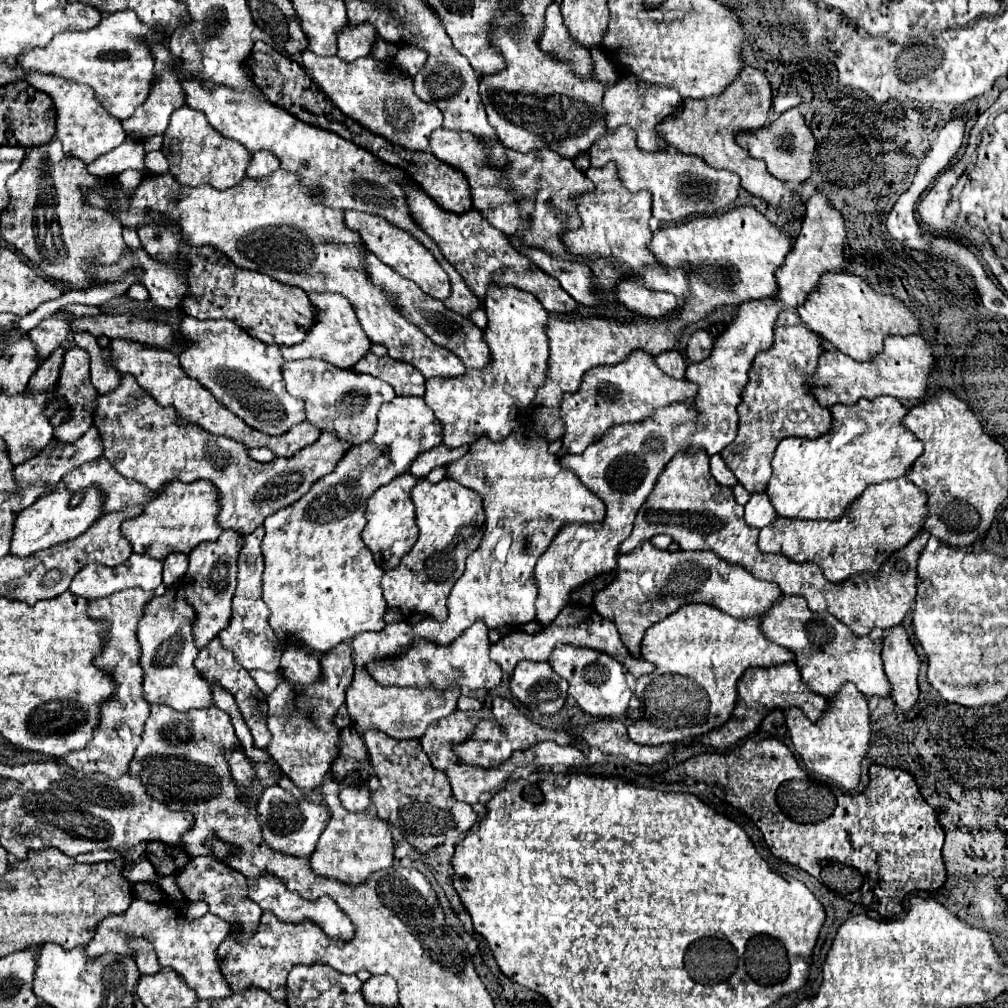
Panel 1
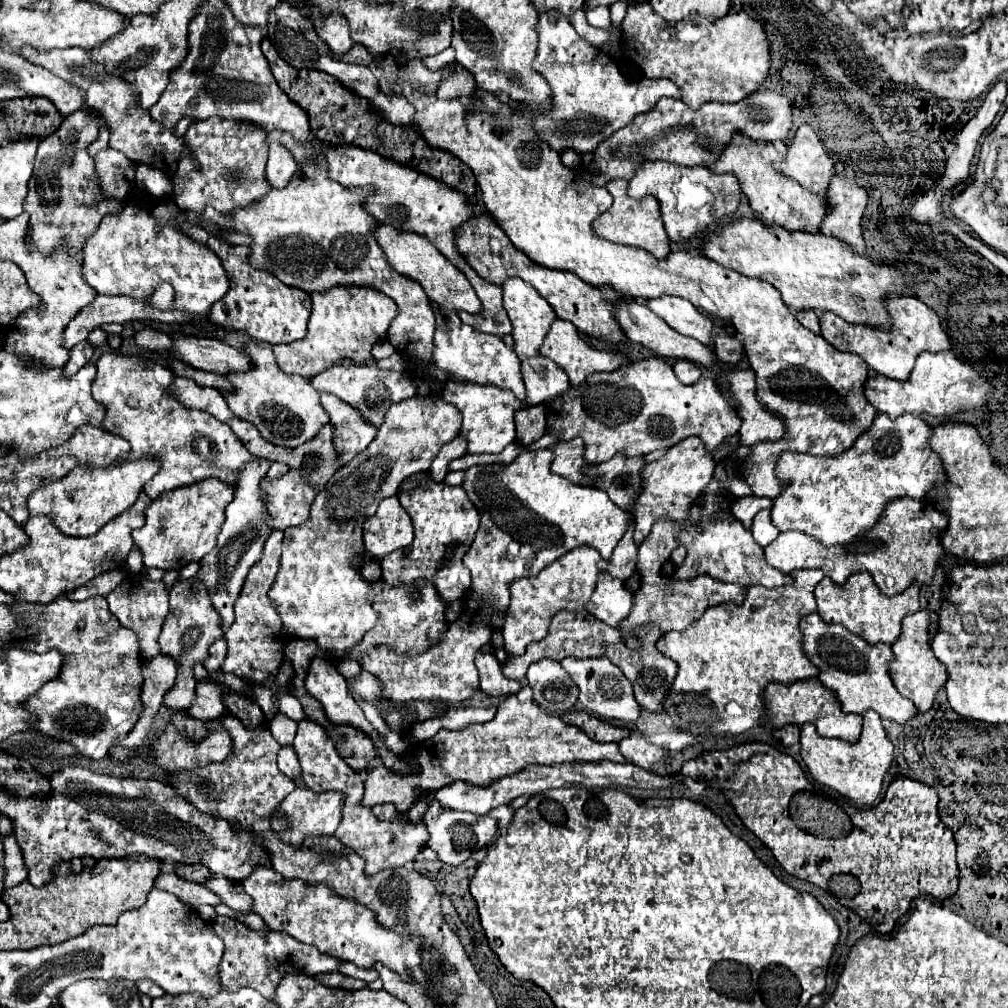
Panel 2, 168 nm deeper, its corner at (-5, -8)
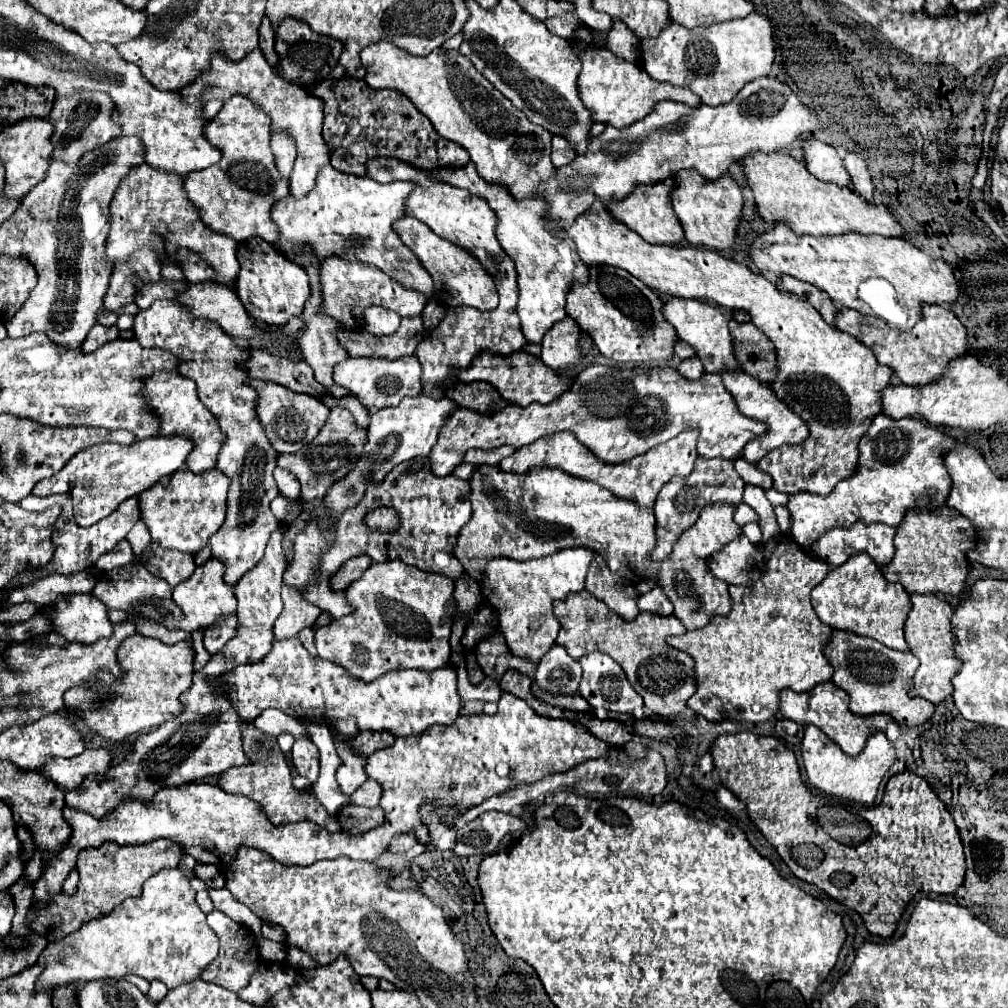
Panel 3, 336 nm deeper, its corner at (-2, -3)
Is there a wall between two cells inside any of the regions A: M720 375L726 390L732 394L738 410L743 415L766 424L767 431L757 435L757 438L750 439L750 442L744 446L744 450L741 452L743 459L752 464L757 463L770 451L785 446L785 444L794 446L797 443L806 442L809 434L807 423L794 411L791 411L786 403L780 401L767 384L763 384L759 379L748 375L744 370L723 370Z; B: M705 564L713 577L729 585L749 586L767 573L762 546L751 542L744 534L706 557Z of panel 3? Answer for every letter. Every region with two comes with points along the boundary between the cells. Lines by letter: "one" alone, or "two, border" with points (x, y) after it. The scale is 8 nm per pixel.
A: one
B: one

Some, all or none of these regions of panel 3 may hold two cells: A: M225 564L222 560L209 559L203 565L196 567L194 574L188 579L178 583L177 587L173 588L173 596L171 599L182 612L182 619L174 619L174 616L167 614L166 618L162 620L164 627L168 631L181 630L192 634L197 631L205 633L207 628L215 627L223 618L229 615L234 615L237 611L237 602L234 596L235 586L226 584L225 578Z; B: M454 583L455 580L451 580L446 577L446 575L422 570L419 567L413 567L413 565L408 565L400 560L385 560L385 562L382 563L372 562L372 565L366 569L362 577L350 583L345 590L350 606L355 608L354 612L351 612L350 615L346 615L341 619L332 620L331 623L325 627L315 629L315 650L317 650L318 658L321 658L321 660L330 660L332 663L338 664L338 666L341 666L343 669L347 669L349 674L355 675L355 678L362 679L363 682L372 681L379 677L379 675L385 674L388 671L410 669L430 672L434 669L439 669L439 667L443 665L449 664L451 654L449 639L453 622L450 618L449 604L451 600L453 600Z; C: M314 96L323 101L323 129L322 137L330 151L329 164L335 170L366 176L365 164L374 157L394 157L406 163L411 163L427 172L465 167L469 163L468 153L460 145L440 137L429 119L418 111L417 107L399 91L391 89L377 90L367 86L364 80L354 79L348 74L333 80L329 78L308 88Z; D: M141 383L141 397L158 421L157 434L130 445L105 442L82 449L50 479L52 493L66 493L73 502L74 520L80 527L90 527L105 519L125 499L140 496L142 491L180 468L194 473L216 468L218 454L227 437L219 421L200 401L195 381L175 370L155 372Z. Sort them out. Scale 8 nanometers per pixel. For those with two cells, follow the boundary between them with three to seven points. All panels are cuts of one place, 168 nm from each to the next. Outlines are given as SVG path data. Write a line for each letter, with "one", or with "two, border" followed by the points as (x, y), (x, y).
A: one
B: one
C: one
D: two, border (156, 434), (177, 434), (184, 436), (191, 443), (184, 466)

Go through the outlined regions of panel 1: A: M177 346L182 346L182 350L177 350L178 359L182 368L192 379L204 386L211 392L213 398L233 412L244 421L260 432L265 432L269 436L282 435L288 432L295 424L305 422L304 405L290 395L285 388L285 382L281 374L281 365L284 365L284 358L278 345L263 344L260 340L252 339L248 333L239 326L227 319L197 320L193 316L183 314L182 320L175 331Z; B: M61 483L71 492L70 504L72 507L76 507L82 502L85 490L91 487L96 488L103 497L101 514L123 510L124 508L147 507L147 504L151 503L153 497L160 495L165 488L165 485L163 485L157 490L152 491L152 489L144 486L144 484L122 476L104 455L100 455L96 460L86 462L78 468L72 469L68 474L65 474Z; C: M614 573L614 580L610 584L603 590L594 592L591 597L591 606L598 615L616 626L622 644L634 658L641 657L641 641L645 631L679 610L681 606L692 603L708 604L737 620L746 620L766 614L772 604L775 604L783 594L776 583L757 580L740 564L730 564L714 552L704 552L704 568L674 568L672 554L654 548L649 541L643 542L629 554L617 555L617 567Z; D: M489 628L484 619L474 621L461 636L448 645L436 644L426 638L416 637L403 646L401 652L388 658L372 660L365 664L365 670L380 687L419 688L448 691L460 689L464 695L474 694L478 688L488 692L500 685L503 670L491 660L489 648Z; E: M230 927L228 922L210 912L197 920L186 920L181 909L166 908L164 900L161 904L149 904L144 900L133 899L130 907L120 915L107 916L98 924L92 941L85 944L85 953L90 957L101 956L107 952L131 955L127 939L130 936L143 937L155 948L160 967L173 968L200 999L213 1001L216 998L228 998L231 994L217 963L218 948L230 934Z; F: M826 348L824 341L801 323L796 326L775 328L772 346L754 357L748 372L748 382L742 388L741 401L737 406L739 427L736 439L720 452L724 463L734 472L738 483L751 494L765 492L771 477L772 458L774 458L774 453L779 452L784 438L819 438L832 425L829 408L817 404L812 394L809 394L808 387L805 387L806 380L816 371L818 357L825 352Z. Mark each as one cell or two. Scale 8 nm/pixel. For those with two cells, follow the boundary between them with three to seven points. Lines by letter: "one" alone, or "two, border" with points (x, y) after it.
A: one
B: one
C: one
D: one
E: one
F: one

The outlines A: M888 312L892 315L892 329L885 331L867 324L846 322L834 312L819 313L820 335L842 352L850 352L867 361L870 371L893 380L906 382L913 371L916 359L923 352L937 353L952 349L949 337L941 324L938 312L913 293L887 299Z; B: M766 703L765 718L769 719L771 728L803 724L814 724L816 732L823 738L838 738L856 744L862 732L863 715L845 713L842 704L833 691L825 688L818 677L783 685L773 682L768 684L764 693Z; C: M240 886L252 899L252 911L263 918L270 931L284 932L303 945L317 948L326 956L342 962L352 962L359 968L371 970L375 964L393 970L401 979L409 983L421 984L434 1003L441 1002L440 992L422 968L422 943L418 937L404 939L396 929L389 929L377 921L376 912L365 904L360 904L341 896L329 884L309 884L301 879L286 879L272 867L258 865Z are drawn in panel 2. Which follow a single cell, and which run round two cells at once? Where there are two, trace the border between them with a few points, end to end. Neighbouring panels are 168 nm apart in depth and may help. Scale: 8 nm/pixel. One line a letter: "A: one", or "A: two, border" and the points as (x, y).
A: one
B: one
C: one

